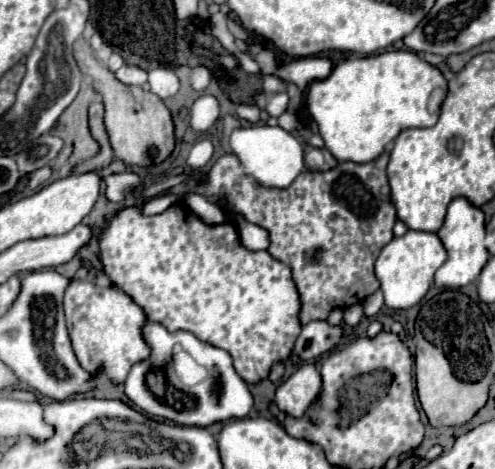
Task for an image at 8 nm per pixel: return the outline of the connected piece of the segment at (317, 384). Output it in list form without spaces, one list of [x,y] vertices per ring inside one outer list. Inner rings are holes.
[[[314,364],[298,368],[284,384],[276,390],[276,404],[282,412],[300,418],[310,404],[322,394],[322,376]]]

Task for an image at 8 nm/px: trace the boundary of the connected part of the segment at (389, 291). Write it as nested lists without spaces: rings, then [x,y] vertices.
[[[408,230],[404,236],[392,238],[376,260],[376,278],[380,280],[380,290],[384,292],[384,304],[392,310],[408,310],[416,306],[428,292],[434,272],[444,264],[444,260],[446,250],[434,232]]]

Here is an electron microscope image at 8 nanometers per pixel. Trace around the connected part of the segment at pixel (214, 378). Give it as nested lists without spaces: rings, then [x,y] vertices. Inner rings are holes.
[[[146,322],[144,326],[144,338],[148,340],[152,354],[146,362],[134,364],[128,378],[126,378],[126,396],[146,414],[160,416],[166,420],[172,420],[182,426],[210,426],[214,422],[224,422],[230,418],[246,418],[252,410],[252,394],[246,386],[246,382],[236,374],[232,366],[232,358],[226,350],[216,348],[212,344],[206,344],[198,340],[192,332],[168,332],[162,324]],[[174,344],[182,344],[188,356],[202,368],[206,368],[208,376],[202,382],[186,384],[178,378],[174,360],[172,360],[172,348]]]

